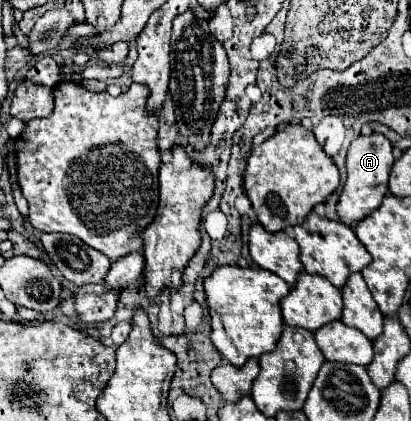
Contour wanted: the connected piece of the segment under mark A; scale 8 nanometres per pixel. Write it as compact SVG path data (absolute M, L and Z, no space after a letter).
M370 134L370 136L358 136L346 156L346 184L342 188L336 212L338 220L350 228L358 224L362 218L366 218L372 210L380 206L384 196L388 194L388 174L394 164L392 156L392 144L382 134Z

